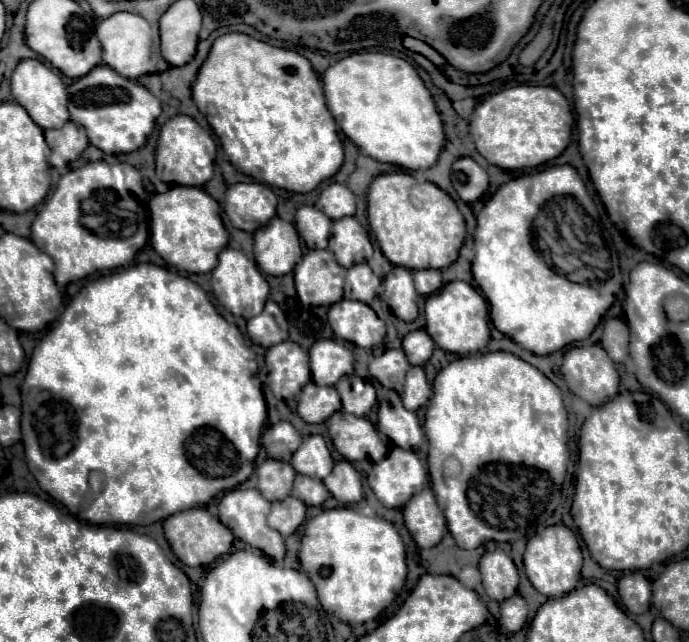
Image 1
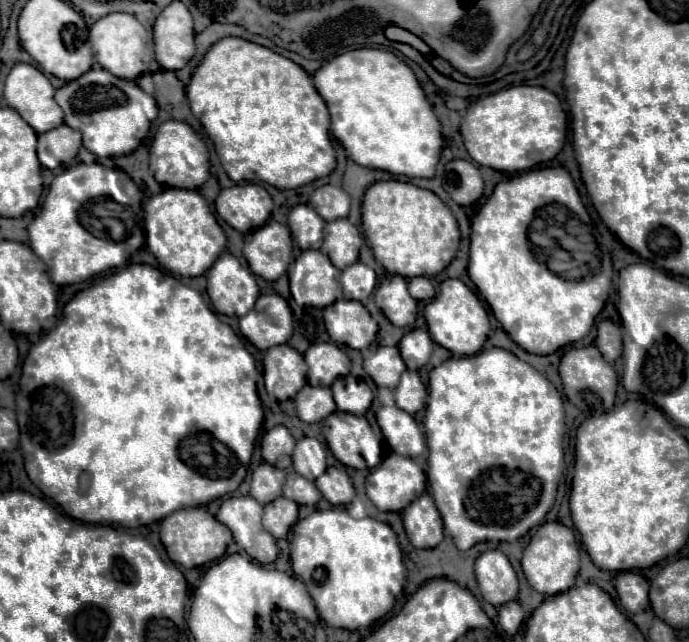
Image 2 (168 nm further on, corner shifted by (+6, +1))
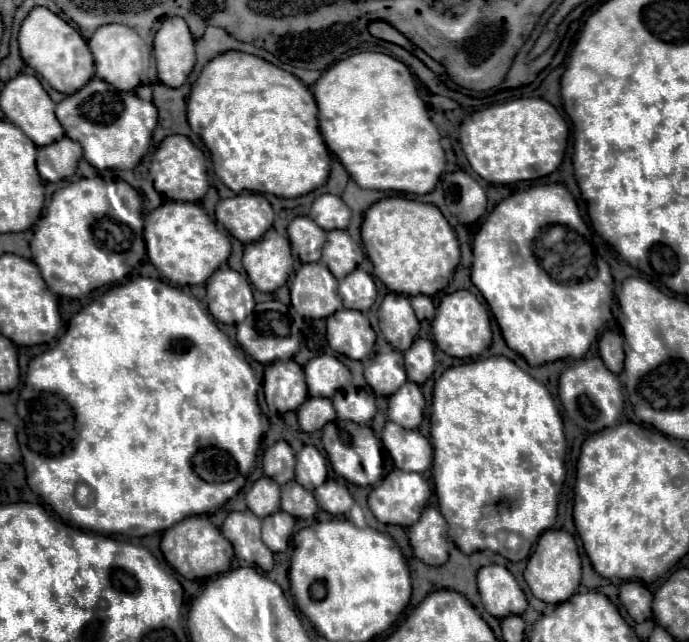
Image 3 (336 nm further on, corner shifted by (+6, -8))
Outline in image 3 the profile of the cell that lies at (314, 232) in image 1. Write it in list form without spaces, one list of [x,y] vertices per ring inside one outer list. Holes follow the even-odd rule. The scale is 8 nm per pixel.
[[[297,216],[287,226],[287,234],[291,240],[293,252],[301,258],[301,262],[319,262],[321,248],[325,244],[327,232],[317,228],[311,218]]]

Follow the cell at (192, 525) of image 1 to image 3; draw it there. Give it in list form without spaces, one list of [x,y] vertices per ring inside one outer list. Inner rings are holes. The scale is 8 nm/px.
[[[189,516],[171,526],[169,530],[165,530],[161,540],[161,552],[165,560],[187,580],[223,574],[229,570],[233,558],[233,546],[227,538],[223,538],[219,528],[209,522],[207,516]]]

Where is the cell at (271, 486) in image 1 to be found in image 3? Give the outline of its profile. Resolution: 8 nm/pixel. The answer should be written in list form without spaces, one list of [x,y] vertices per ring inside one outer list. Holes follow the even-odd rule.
[[[267,476],[259,478],[247,492],[245,502],[247,502],[247,508],[259,518],[265,518],[277,512],[279,510],[279,484],[275,480],[269,480]]]

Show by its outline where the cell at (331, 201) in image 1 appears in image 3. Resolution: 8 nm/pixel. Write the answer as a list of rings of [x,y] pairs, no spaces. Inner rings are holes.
[[[321,194],[311,210],[309,210],[309,218],[321,226],[323,230],[345,230],[349,226],[349,218],[351,218],[351,210],[345,206],[345,202],[335,196],[335,194]]]

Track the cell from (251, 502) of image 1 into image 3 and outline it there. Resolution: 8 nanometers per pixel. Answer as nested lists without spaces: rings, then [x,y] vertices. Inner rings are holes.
[[[231,512],[223,526],[223,536],[233,544],[235,556],[259,566],[263,572],[273,568],[273,554],[261,542],[261,520],[253,512]]]

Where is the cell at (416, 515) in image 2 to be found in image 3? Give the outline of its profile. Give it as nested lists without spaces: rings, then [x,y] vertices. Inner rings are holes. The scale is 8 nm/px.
[[[435,506],[425,508],[421,520],[409,528],[409,540],[417,558],[429,566],[441,566],[449,558],[447,524]]]

